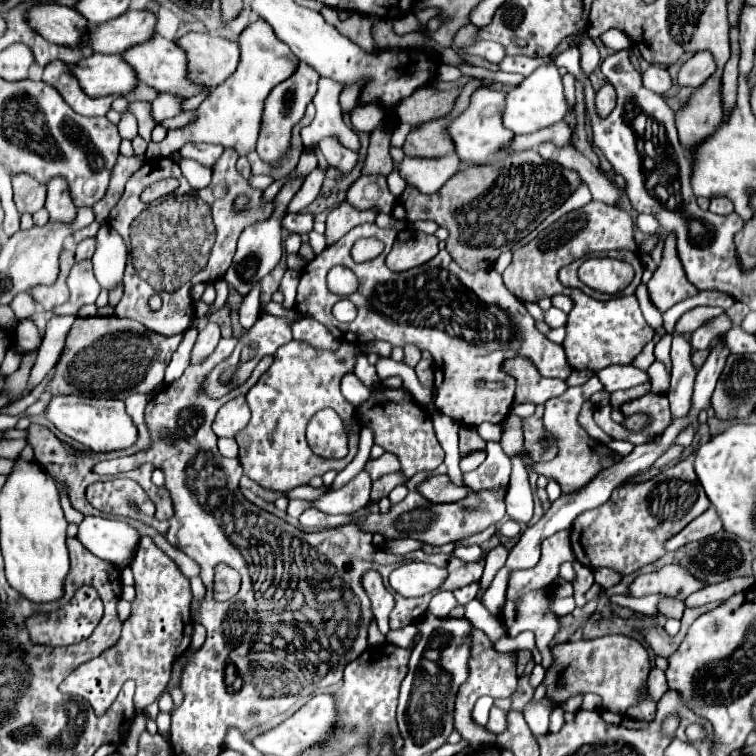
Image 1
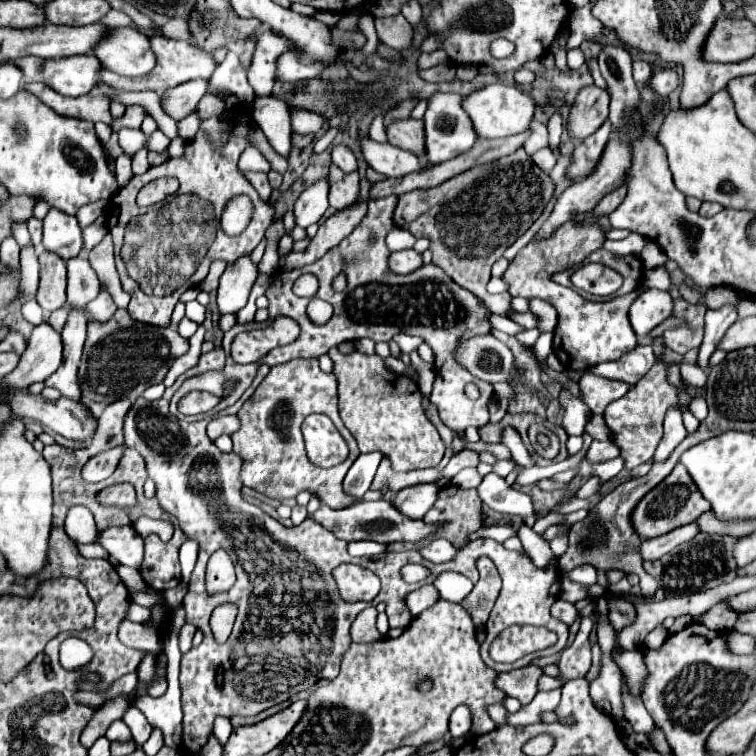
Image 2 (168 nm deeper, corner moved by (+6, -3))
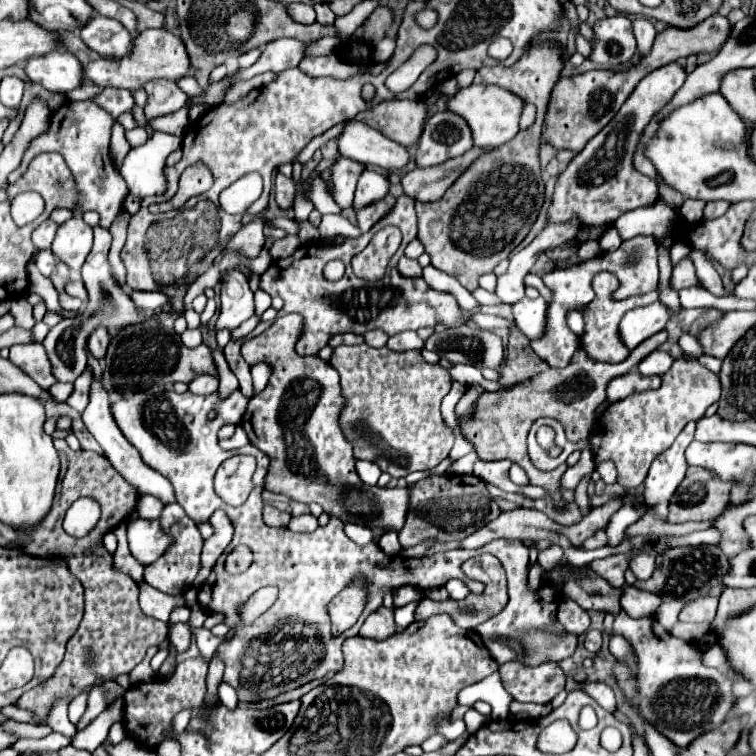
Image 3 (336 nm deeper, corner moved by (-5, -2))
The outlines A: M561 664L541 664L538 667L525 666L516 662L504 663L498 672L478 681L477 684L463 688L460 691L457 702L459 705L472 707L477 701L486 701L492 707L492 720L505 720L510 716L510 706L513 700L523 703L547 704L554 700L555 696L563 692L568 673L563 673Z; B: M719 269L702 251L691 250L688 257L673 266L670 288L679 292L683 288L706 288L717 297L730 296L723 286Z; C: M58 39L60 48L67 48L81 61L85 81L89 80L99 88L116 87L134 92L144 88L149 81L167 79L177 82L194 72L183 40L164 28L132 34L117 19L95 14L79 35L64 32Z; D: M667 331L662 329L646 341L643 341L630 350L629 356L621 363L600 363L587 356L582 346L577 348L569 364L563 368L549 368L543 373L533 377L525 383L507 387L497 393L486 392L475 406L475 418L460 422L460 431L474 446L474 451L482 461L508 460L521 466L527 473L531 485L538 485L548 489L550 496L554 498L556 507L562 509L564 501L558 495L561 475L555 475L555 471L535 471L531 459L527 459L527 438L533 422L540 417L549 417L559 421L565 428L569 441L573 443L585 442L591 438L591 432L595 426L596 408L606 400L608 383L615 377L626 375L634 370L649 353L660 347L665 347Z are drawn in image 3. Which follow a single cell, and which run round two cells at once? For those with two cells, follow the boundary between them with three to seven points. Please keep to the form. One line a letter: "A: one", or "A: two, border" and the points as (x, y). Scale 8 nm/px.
A: two, border (498, 671), (502, 686), (514, 699)
B: two, border (689, 256), (697, 277), (704, 287)
C: two, border (134, 34), (130, 52), (119, 58), (100, 54), (89, 47), (80, 38), (80, 35)
D: one

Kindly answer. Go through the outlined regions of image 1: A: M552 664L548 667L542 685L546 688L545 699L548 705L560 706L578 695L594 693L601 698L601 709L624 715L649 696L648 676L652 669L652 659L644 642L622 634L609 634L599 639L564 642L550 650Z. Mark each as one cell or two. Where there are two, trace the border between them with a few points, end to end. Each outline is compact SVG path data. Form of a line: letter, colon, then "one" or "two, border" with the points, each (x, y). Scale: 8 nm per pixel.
A: one

